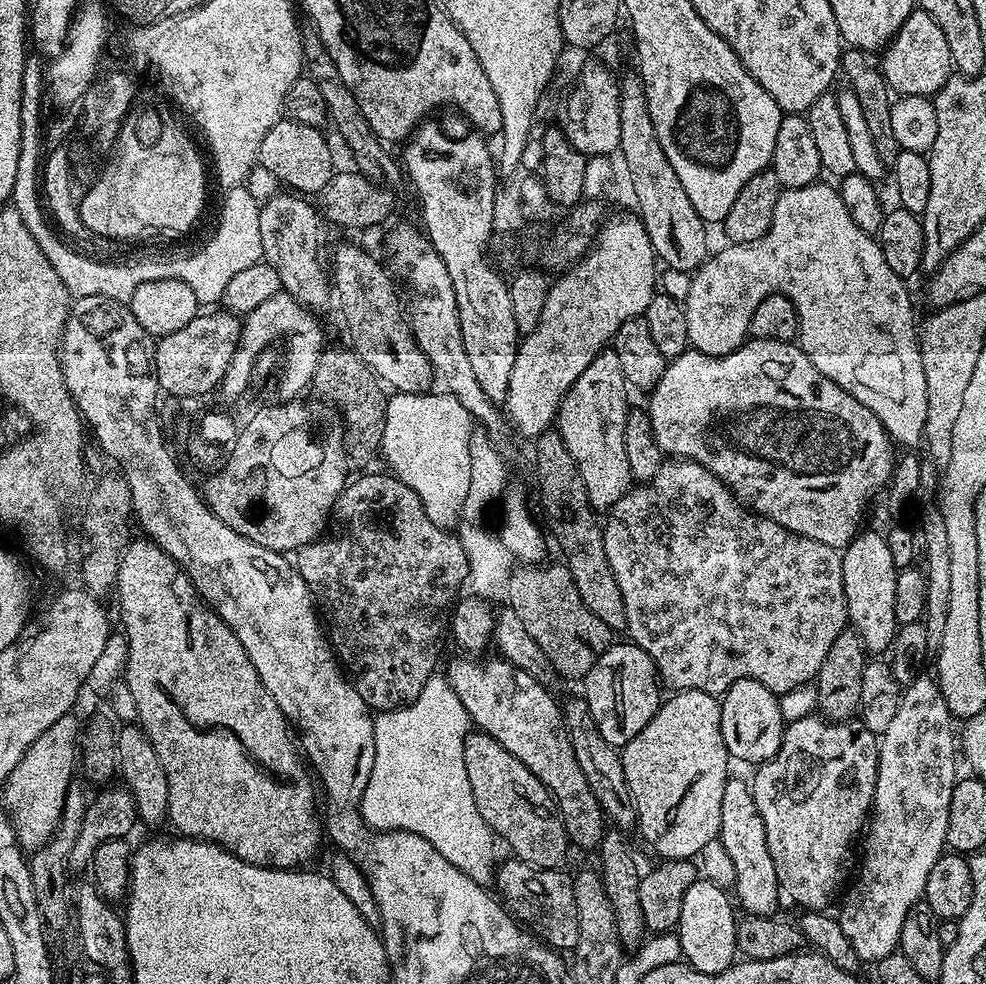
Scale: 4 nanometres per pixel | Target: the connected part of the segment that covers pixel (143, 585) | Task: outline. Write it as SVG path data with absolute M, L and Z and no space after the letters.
M133 539L125 548L118 566L118 578L114 589L114 596L120 599L120 620L124 623L122 633L128 640L128 663L124 669L122 680L125 685L128 683L126 691L137 703L139 727L143 728L150 738L166 774L172 772L172 784L176 784L176 748L180 748L180 744L188 744L188 740L196 740L196 748L200 748L200 736L212 736L212 732L216 732L216 736L240 736L240 740L244 740L244 744L248 744L248 752L252 752L252 760L260 760L260 764L268 764L268 768L272 768L272 772L280 772L280 776L296 776L296 780L304 780L309 773L306 771L305 761L294 743L293 733L292 736L288 733L289 721L285 720L282 710L278 706L278 702L274 702L270 690L266 690L266 686L262 686L262 678L258 678L258 670L254 670L254 662L250 662L242 642L238 642L238 638L232 633L232 627L217 612L213 612L207 604L201 601L196 587L192 585L190 578L184 573L184 569L174 562L174 558L170 558L170 554L166 554L153 540L139 539Z

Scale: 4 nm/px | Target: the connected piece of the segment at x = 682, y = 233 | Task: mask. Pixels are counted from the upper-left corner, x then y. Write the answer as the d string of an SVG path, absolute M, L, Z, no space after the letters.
M639 73L621 77L620 87L620 142L619 149L624 154L629 167L633 187L636 193L637 211L650 235L657 259L674 270L695 271L707 259L707 225L690 205L674 168L662 151L657 131L650 119L648 103L645 98L644 83Z

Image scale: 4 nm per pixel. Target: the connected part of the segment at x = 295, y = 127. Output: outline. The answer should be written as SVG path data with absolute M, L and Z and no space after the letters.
M281 118L274 126L270 126L270 130L266 130L266 138L262 138L259 167L270 170L270 174L274 174L281 185L289 184L293 193L319 194L334 174L332 148L322 133L320 128L302 126L302 122Z

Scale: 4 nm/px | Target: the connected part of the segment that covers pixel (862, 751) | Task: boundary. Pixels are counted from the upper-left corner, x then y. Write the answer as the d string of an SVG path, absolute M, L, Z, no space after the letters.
M813 714L806 718L798 718L798 722L787 725L784 729L784 741L778 750L778 754L774 754L774 758L770 758L767 762L759 765L759 767L755 769L756 777L751 777L750 780L752 797L758 806L758 814L762 814L762 826L766 826L766 846L770 850L770 858L774 858L774 870L778 874L780 891L787 899L789 896L794 903L801 904L801 909L827 909L826 906L835 898L836 891L838 891L838 896L841 889L845 887L846 881L849 879L848 859L852 856L852 843L854 843L855 840L857 843L858 837L861 835L862 829L865 827L870 815L872 799L874 798L874 786L876 785L876 775L878 774L879 757L880 746L878 736L868 730L867 726L861 723L859 719L853 718L851 720L841 720L837 722L834 720L826 720L819 714Z

